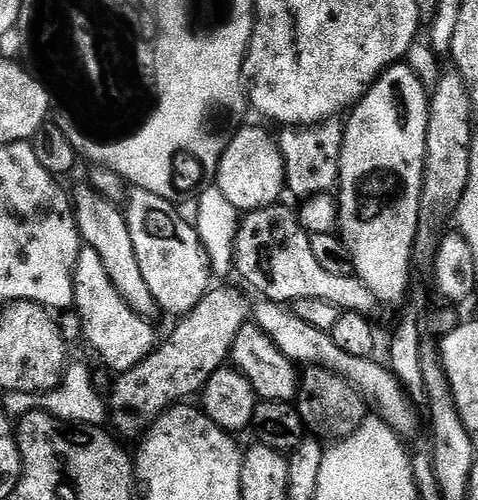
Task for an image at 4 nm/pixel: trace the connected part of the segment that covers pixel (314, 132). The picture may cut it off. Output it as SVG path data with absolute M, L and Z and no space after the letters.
M321 121L313 125L291 126L282 129L276 139L276 150L284 172L284 187L305 201L315 195L333 192L338 186L338 162L342 156L343 124L336 121Z

